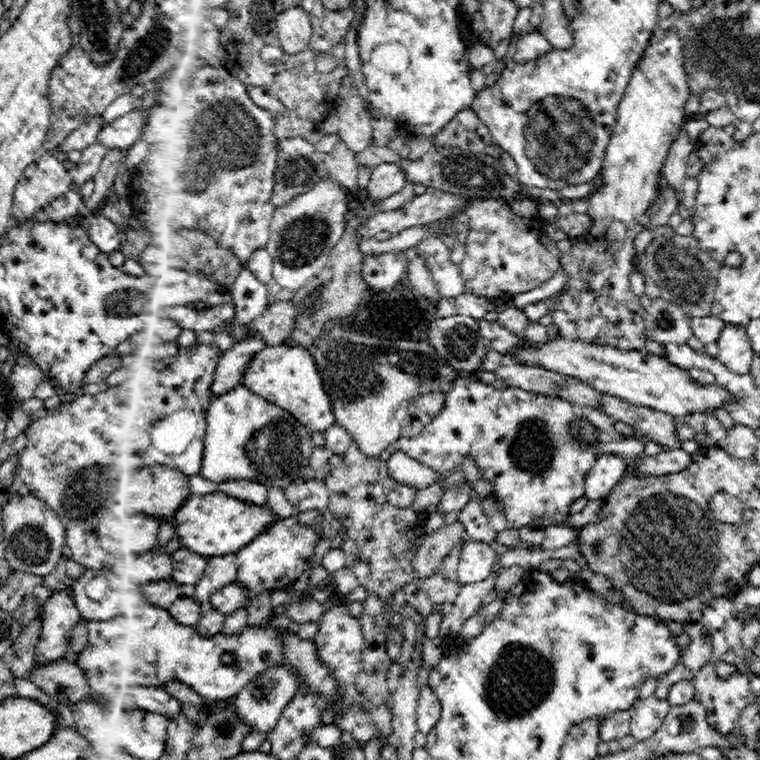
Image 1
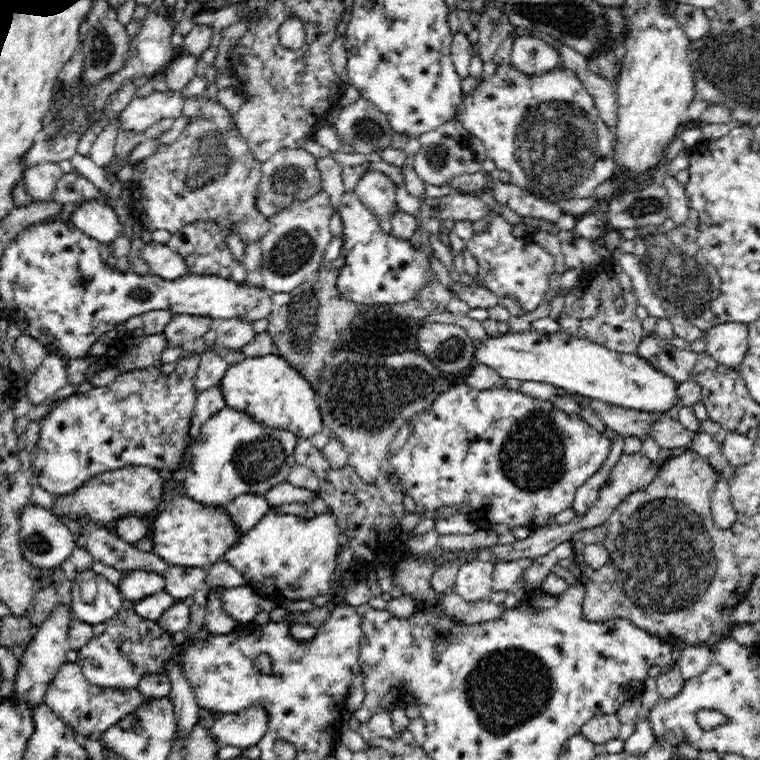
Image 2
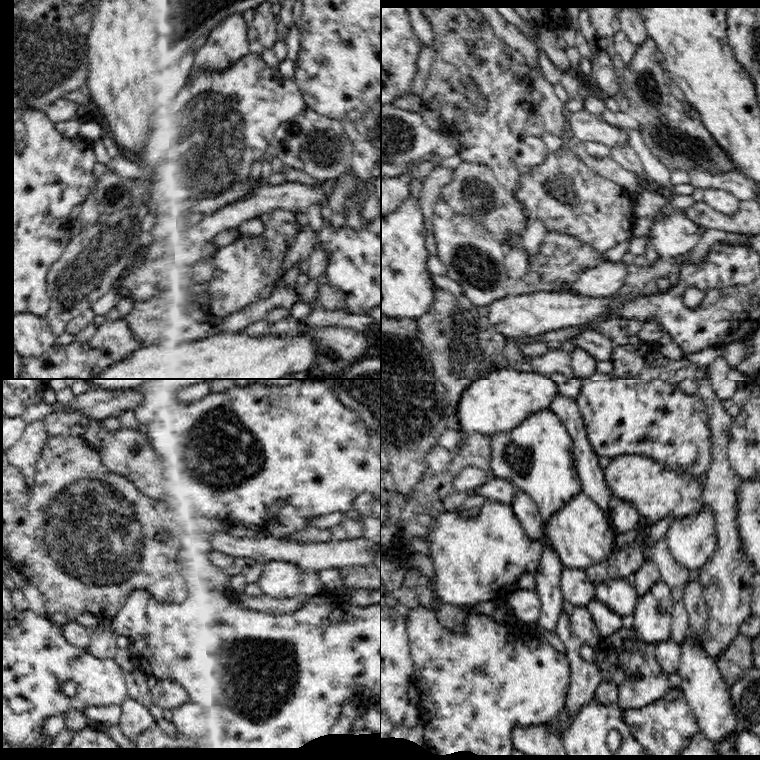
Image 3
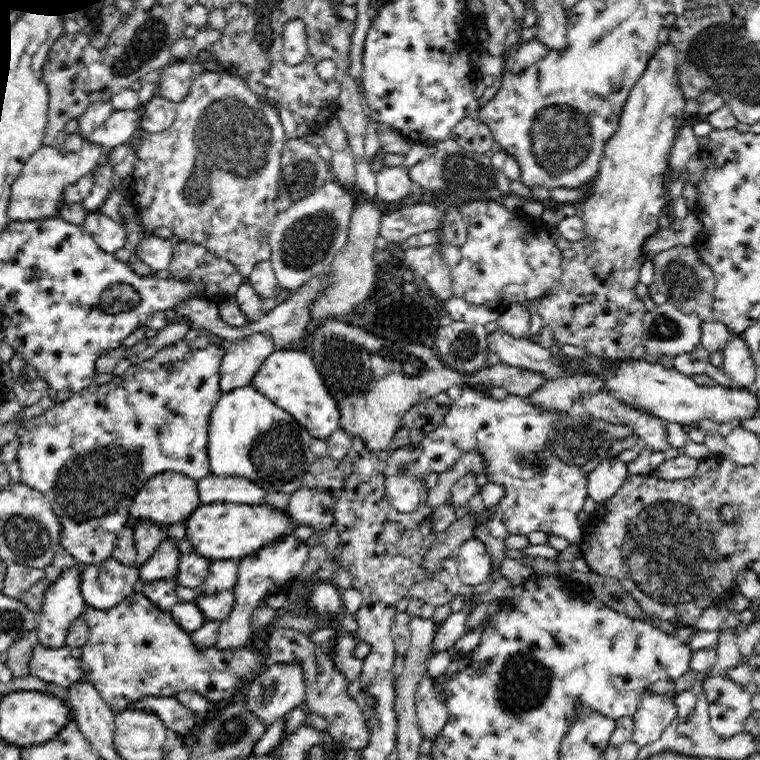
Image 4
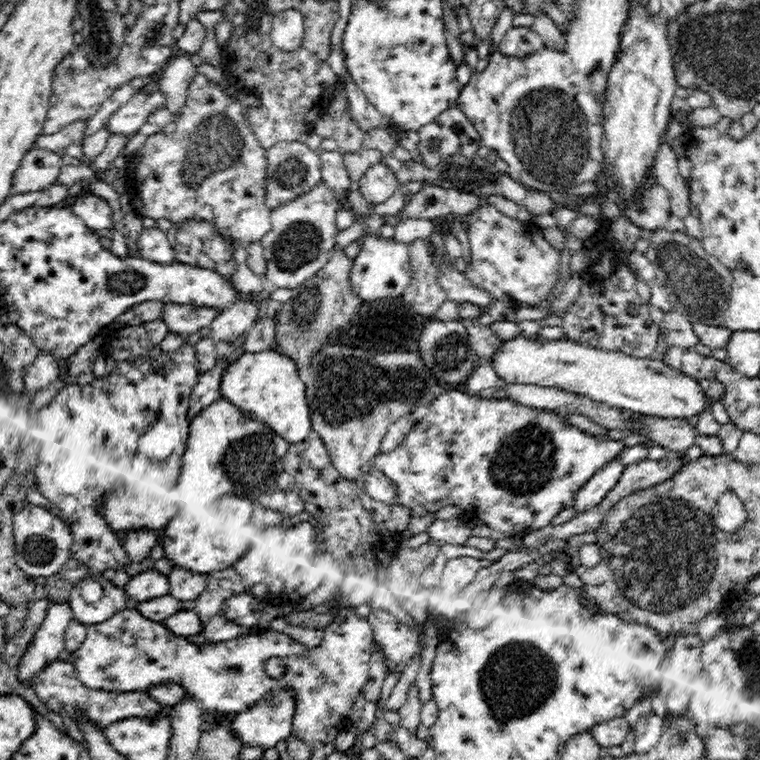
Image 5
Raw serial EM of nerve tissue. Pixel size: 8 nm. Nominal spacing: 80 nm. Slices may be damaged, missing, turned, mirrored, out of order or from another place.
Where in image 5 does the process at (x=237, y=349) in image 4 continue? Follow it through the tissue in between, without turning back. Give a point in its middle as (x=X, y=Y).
(x=206, y=391)

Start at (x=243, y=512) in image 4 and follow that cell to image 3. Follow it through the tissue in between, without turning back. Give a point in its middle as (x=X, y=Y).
(x=580, y=533)

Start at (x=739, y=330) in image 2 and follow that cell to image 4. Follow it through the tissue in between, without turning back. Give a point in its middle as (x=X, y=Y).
(x=738, y=364)

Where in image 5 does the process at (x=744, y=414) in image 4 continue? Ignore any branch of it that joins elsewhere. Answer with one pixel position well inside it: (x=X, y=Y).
(x=645, y=385)

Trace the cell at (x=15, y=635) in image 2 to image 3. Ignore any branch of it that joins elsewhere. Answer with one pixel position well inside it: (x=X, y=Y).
(x=735, y=662)

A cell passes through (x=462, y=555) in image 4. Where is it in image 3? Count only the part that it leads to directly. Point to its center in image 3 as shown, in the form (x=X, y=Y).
(x=279, y=580)

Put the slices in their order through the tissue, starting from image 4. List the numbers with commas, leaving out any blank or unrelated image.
4, 1, 5, 2, 3

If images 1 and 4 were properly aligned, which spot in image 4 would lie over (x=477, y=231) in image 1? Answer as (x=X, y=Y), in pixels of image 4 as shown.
(x=476, y=237)

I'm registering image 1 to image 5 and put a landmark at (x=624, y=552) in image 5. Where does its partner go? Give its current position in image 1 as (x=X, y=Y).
(x=628, y=545)

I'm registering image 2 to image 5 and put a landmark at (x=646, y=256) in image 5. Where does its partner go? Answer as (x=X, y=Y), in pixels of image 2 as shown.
(x=638, y=256)

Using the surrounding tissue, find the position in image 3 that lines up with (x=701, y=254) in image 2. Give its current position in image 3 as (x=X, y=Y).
(x=64, y=249)

